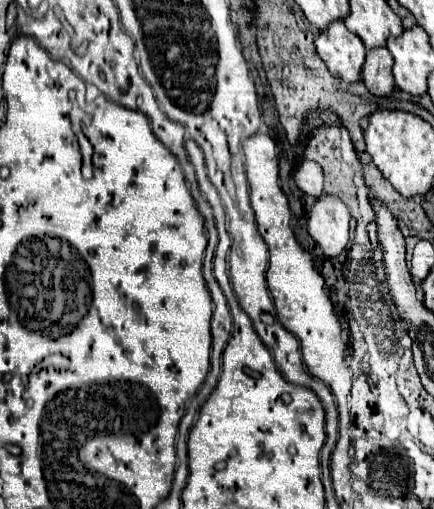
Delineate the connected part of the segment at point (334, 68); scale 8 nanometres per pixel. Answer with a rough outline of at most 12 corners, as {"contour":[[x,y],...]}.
{"contour":[[336,22],[316,38],[332,76],[360,80],[366,48]]}

